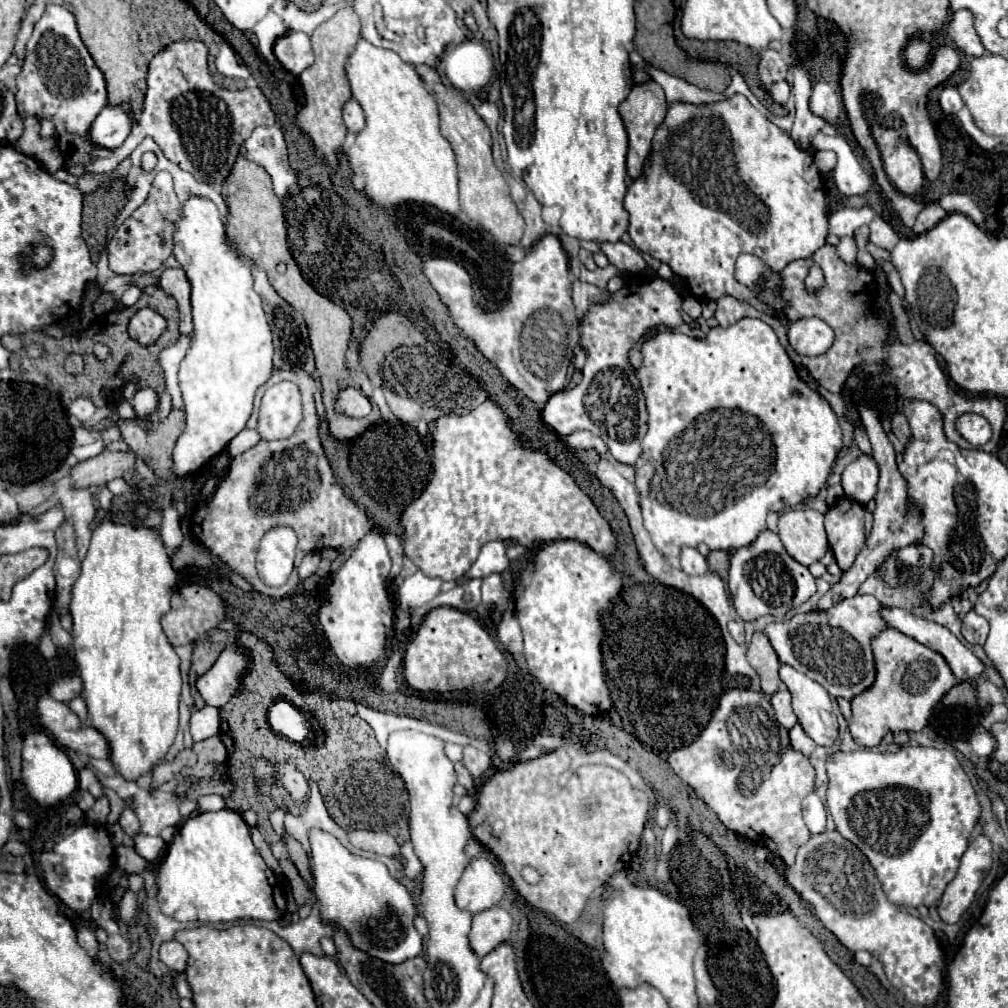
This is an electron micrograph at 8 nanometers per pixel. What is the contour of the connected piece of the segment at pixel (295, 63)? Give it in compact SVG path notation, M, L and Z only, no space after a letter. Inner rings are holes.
M287 32L285 36L281 36L275 42L273 52L275 52L277 60L291 74L301 74L307 66L313 64L311 42L309 42L309 36L303 32Z

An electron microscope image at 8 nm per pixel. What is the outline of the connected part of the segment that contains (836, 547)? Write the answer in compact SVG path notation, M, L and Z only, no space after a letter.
M837 500L825 512L825 526L827 538L835 554L837 566L847 572L855 562L855 556L865 548L867 534L865 534L865 516L861 504L847 500Z

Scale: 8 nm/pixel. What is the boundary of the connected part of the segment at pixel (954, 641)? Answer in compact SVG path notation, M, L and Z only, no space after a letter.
M881 606L879 614L883 616L883 620L885 620L891 628L895 628L895 630L903 632L905 636L911 636L913 640L921 642L923 646L927 646L927 648L939 652L939 654L947 660L951 672L955 674L955 678L957 678L959 682L961 682L961 680L979 680L979 676L981 676L981 672L983 672L983 668L985 668L983 662L981 662L981 660L979 660L979 658L977 658L965 644L961 644L959 638L957 638L955 634L951 634L945 626L939 626L939 624L927 620L927 618L915 616L915 614L907 612L907 610L903 610L903 608L895 608L895 606Z

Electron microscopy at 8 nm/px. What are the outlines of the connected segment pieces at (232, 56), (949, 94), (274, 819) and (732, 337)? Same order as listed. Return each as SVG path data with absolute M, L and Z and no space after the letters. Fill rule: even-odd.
M227 42L223 43L221 54L219 54L219 58L216 59L215 63L217 70L225 76L243 78L243 80L247 80L251 76L249 68L241 62L241 58L235 54L235 51Z
M953 86L943 88L943 92L939 96L939 104L941 104L943 112L947 112L947 114L957 114L965 106L959 92L957 92L957 88L953 88Z
M277 808L271 815L270 815L270 822L273 826L273 829L275 830L278 835L280 835L281 838L283 838L284 834L284 817L285 817L285 811L281 808Z
M743 318L729 328L713 328L703 340L689 338L685 334L663 330L655 334L651 340L643 344L643 366L637 370L641 380L641 390L647 398L647 412L649 412L649 432L643 438L643 454L639 456L635 470L637 470L637 490L641 494L641 510L645 528L651 534L659 552L669 556L679 556L681 546L697 546L705 542L711 550L737 550L741 546L751 544L761 532L767 530L765 518L769 512L783 512L785 508L793 508L803 502L807 496L817 496L823 484L829 478L831 466L837 454L843 448L843 430L839 426L839 418L833 412L831 404L813 388L809 388L797 374L793 362L787 356L785 348L779 344L773 328L763 320ZM793 390L799 390L801 396L793 396Z

